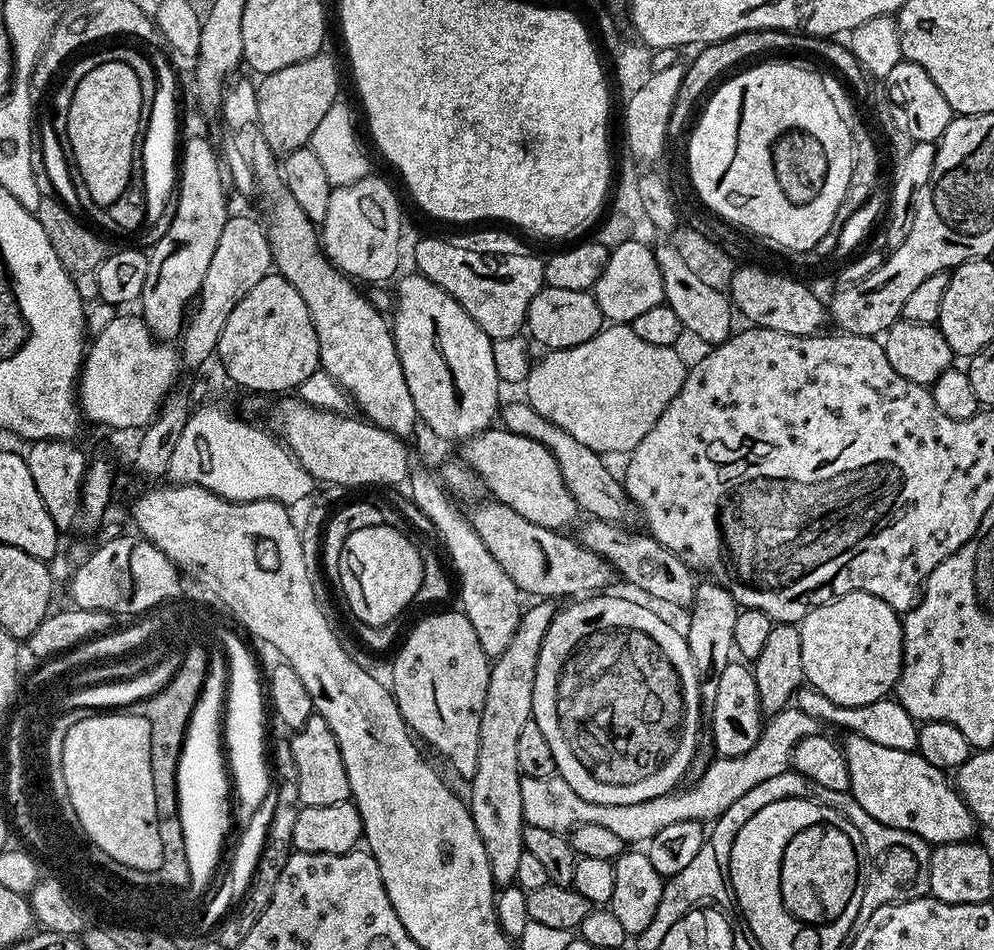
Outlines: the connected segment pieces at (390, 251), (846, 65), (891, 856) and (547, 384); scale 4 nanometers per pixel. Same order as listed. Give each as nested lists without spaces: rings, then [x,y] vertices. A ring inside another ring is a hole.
[[[375,174],[364,176],[358,182],[335,185],[322,225],[322,251],[353,281],[388,282],[384,280],[390,279],[392,275],[395,277],[396,267],[400,264],[400,200],[396,197],[395,190],[386,181],[379,180]]]
[[[743,32],[742,34],[734,34],[734,38],[726,38],[722,42],[705,44],[697,51],[700,53],[693,58],[692,65],[689,63],[684,69],[684,77],[680,83],[678,98],[674,102],[674,110],[670,114],[668,127],[673,133],[682,131],[684,127],[687,129],[690,121],[693,119],[692,107],[694,107],[696,103],[698,103],[697,105],[701,103],[705,93],[707,93],[721,77],[731,73],[737,66],[748,62],[743,62],[743,60],[748,60],[751,56],[760,56],[763,52],[772,52],[775,48],[793,48],[796,52],[809,52],[812,56],[821,56],[826,63],[833,64],[833,66],[852,83],[853,90],[856,91],[865,102],[871,101],[874,83],[873,77],[870,76],[867,69],[860,64],[858,58],[852,53],[851,47],[849,47],[847,43],[840,43],[844,42],[836,38],[825,38],[822,36],[801,36],[794,32]],[[700,95],[702,95],[701,100]],[[688,119],[690,119],[689,124]]]
[[[789,770],[778,774],[778,778],[766,778],[766,782],[758,782],[749,793],[742,794],[738,801],[728,806],[723,814],[716,821],[713,821],[706,836],[705,845],[707,848],[712,848],[713,859],[716,860],[716,866],[719,869],[721,885],[688,904],[688,907],[681,912],[682,918],[680,920],[687,920],[688,916],[692,916],[696,912],[712,912],[717,905],[716,899],[718,898],[729,901],[733,899],[732,881],[729,878],[729,860],[734,838],[737,837],[738,830],[742,830],[743,826],[750,822],[750,818],[758,814],[759,810],[771,802],[782,800],[814,800],[817,804],[825,804],[830,810],[842,814],[847,820],[854,822],[854,826],[858,826],[858,830],[862,834],[864,848],[866,850],[872,848],[871,852],[876,852],[876,860],[884,860],[884,864],[880,864],[879,867],[869,863],[868,885],[862,894],[864,908],[858,906],[861,923],[864,923],[865,919],[869,919],[870,914],[874,914],[874,910],[878,910],[882,906],[917,900],[929,895],[932,848],[927,842],[918,838],[918,834],[898,830],[894,826],[886,826],[882,822],[870,818],[870,814],[866,814],[866,810],[862,810],[862,806],[858,806],[858,802],[853,798],[851,792],[839,792],[838,790],[830,790],[826,786],[818,786],[818,782],[806,778],[806,774]]]
[[[610,324],[589,342],[572,348],[551,349],[541,361],[535,361],[524,383],[524,396],[538,414],[566,430],[584,446],[601,454],[628,454],[650,432],[685,381],[688,366],[678,353],[676,348],[653,346],[643,341],[631,325]]]

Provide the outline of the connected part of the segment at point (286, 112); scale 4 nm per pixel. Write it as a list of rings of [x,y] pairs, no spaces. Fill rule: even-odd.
[[[327,54],[311,56],[286,70],[274,70],[259,77],[256,84],[258,98],[258,122],[270,150],[287,154],[305,147],[311,141],[318,122],[326,115],[330,106],[338,103],[340,92],[340,72]]]

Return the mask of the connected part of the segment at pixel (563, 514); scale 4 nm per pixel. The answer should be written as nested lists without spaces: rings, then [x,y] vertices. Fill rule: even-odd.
[[[489,426],[485,432],[463,441],[459,448],[459,459],[476,473],[487,491],[488,488],[492,491],[493,501],[500,501],[538,526],[557,530],[567,529],[567,524],[578,516],[574,498],[570,490],[566,490],[566,482],[562,482],[558,462],[554,462],[550,450],[534,442],[534,438],[514,434],[503,426]]]

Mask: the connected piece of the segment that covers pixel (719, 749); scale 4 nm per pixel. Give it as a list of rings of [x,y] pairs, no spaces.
[[[728,663],[726,667],[719,669],[716,676],[714,706],[710,710],[712,744],[716,747],[716,756],[741,756],[748,750],[754,750],[766,723],[760,711],[755,671],[747,663],[736,663]]]

